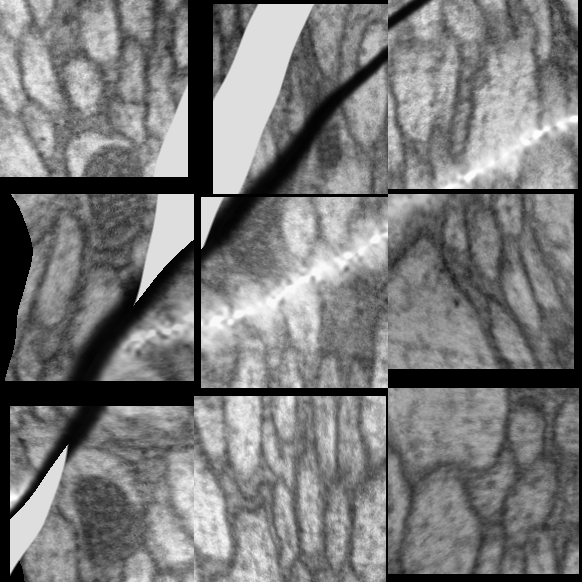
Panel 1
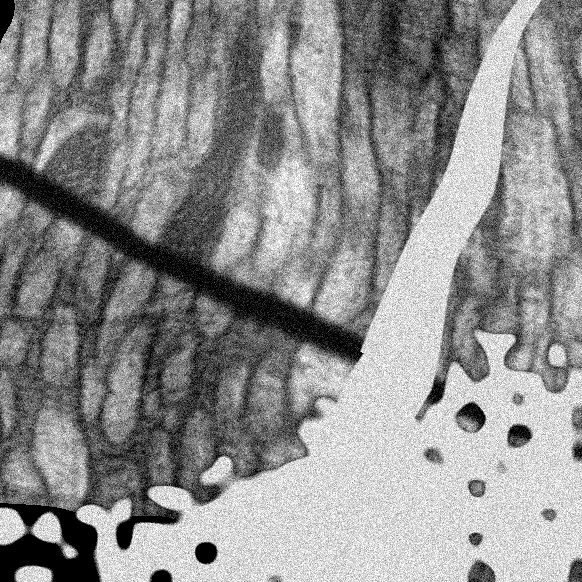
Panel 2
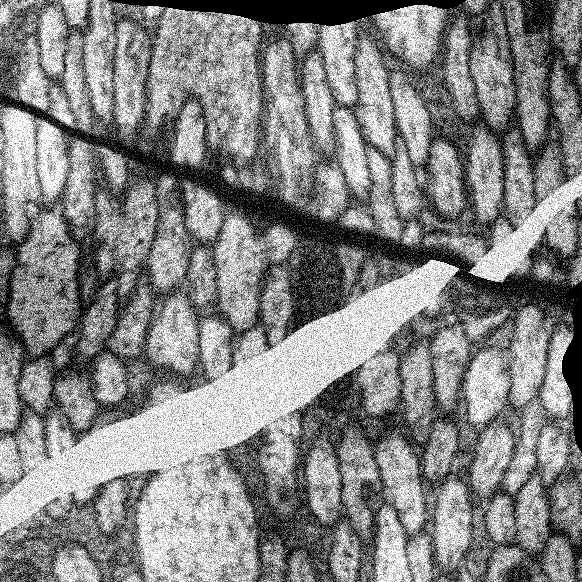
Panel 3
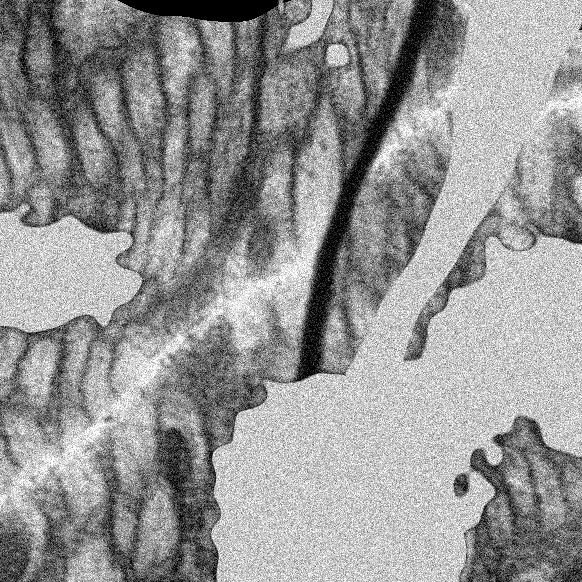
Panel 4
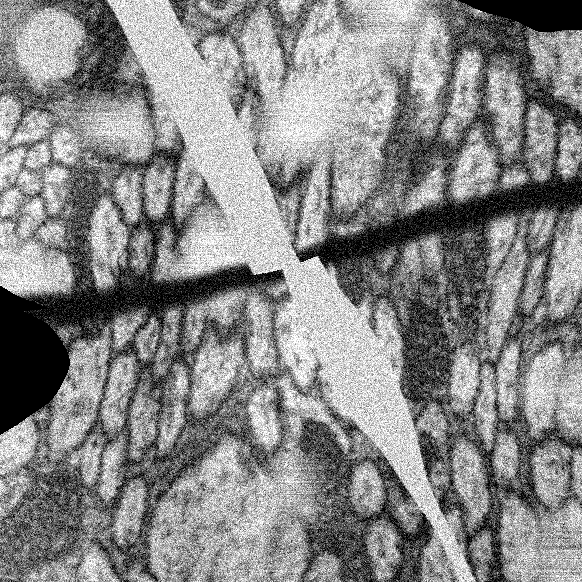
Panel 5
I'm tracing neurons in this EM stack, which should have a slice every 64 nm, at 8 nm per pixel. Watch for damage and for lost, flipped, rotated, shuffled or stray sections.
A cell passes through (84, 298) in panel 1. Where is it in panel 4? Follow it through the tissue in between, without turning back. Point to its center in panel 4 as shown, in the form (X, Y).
(40, 362)

